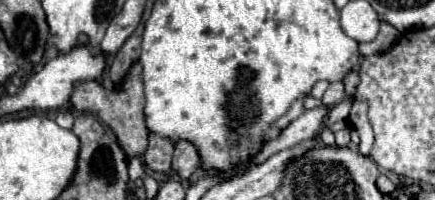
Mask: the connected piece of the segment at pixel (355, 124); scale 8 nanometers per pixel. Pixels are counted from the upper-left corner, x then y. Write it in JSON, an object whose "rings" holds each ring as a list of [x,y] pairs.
{"rings":[[[354,101],[352,103],[352,111],[350,111],[350,117],[348,117],[348,125],[360,135],[360,153],[362,155],[368,155],[370,149],[372,149],[372,143],[374,143],[374,133],[372,133],[372,127],[370,127],[370,121],[366,117],[368,113],[368,107],[366,107],[366,101]]]}

